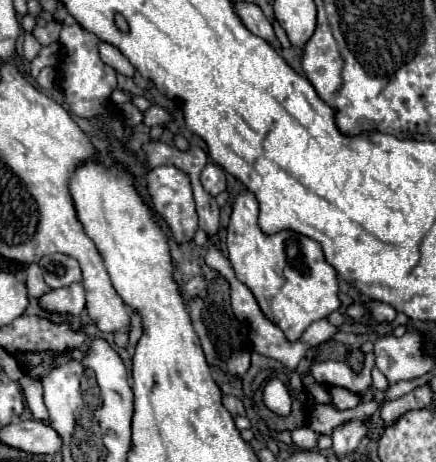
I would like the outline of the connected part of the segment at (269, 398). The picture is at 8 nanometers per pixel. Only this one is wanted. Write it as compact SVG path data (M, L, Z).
M275 378L267 382L267 386L263 390L263 402L277 416L289 414L289 392L285 390L283 382L277 382Z

